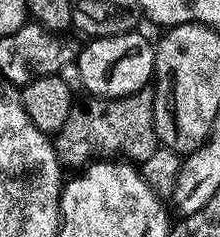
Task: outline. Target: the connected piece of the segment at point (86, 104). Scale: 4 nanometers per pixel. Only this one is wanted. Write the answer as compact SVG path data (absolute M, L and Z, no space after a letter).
M146 88L137 94L128 94L122 98L99 98L85 96L85 99L74 101L67 120L53 138L54 150L62 167L66 169L82 169L96 160L136 160L145 162L151 152L159 148L157 133L155 132L155 120L153 119L153 92Z

